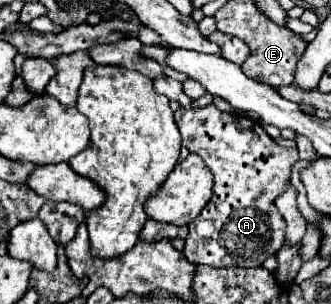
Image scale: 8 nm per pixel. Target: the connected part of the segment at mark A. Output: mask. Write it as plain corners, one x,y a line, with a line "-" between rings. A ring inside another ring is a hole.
215,104
203,106
203,108
179,108
175,112
175,122
181,132
181,144
203,158
207,168
213,172
213,196
209,204
203,208
203,212
189,224
189,236
185,240
183,254
193,264
209,264
215,268
225,266
261,266
265,258
277,254
285,242
285,222
279,210
275,208
275,198
285,192
289,186
289,176
293,164
299,160
297,148
285,148
279,146
259,122
239,116
239,114
227,114
221,112

